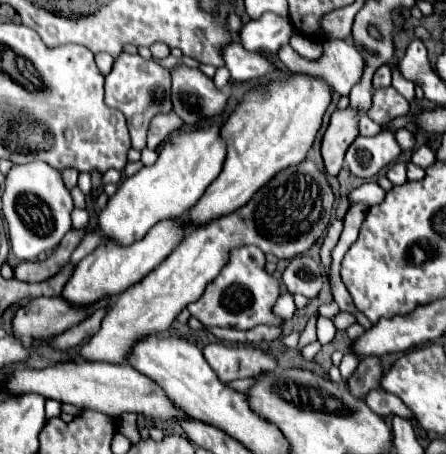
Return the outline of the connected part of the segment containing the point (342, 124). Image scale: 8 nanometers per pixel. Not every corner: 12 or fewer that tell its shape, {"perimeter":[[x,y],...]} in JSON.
{"perimeter":[[335,110],[321,140],[327,176],[337,176],[359,114]]}

